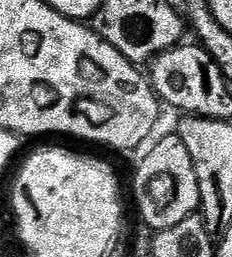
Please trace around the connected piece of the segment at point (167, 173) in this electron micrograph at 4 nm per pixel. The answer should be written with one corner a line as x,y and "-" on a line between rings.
176,134
165,136
145,157
133,176
133,196
137,199
137,208
141,211
140,219
153,228
154,233
179,226
183,218
194,215
200,209
201,195
199,182
195,178
195,166
187,146

